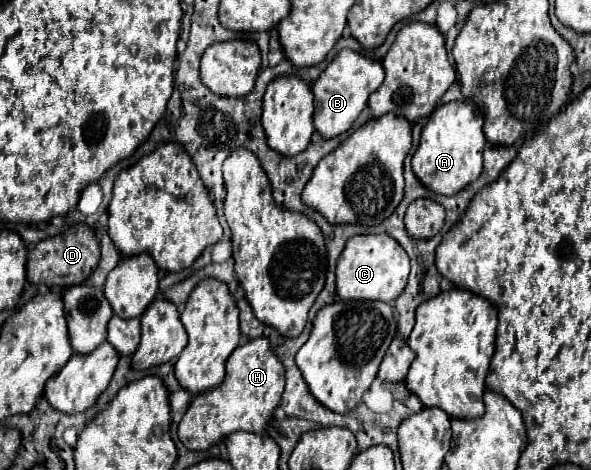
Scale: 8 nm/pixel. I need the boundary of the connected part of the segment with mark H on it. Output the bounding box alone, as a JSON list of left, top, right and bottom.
[178,337,284,451]

